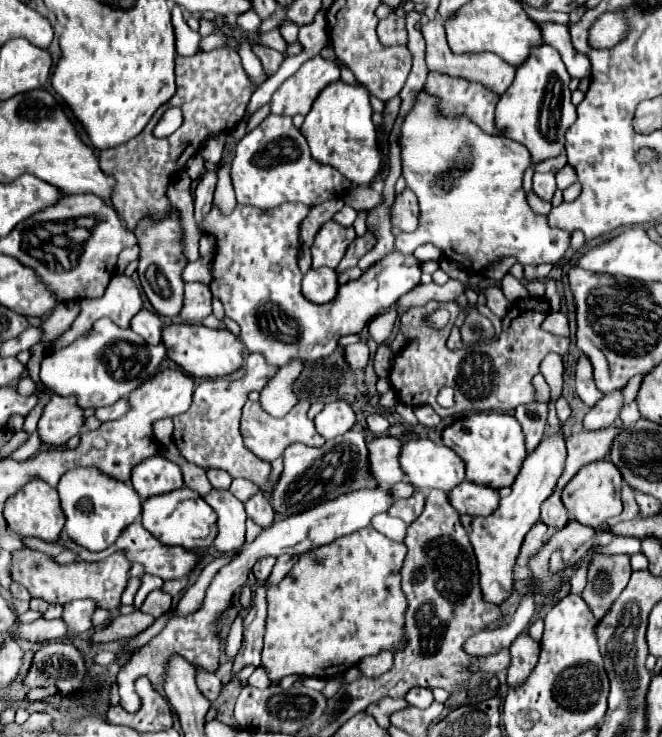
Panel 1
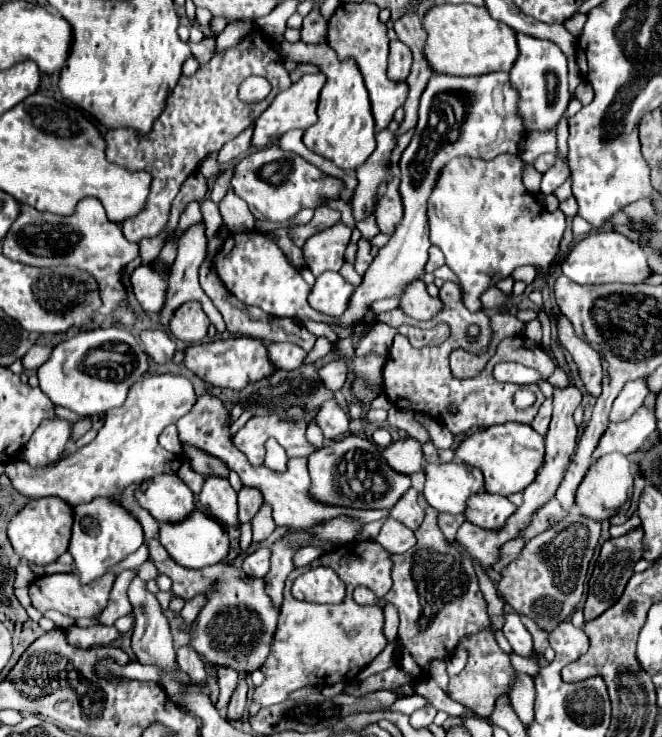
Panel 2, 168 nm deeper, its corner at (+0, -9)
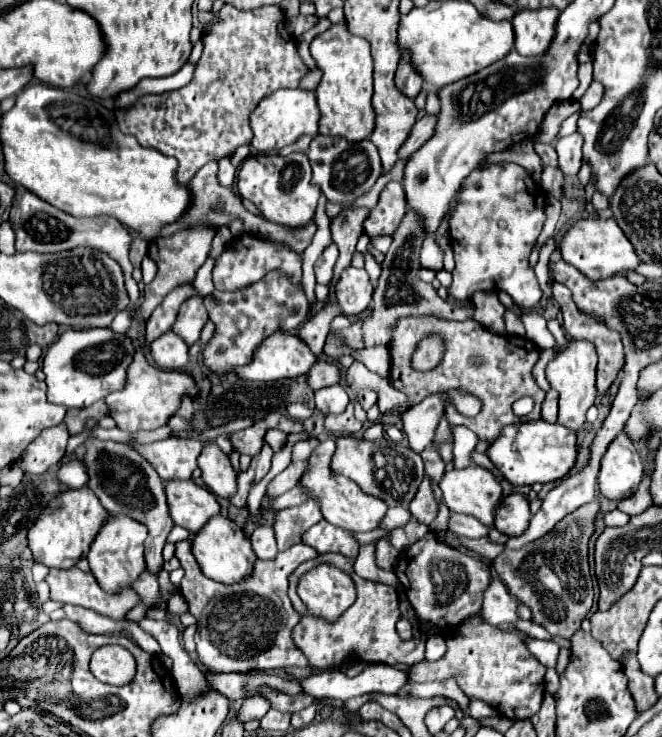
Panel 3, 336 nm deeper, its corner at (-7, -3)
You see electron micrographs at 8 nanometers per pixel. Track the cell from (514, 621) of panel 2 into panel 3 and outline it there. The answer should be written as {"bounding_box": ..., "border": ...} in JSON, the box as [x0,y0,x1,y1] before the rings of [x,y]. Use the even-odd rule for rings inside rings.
{"bounding_box":[481,579,517,625],"border":[[[491,579],[487,591],[483,591],[481,617],[489,625],[499,625],[517,619],[517,599],[509,593],[503,581]]]}

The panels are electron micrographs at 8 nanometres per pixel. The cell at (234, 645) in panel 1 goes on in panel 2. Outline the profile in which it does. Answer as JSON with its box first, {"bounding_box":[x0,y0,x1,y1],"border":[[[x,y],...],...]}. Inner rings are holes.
{"bounding_box":[215,667,238,709],"border":[[[218,667],[218,685],[220,685],[220,697],[215,704],[217,709],[222,709],[228,705],[230,701],[230,695],[236,687],[236,681],[238,681],[238,671],[236,669],[230,669],[230,667]]]}

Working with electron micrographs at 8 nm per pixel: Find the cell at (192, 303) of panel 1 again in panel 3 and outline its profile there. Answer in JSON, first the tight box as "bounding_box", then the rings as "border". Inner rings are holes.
{"bounding_box":[171,295,207,345],"border":[[[193,295],[191,299],[185,299],[183,305],[179,307],[179,313],[171,331],[181,335],[187,345],[193,345],[199,341],[199,333],[205,321],[207,321],[207,311],[203,307],[203,299]]]}

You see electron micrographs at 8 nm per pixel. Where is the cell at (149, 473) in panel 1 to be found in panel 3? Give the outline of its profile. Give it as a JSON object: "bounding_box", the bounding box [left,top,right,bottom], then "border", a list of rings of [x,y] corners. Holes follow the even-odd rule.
{"bounding_box":[165,481,221,533],"border":[[[169,481],[165,491],[173,521],[191,533],[201,531],[207,519],[219,515],[221,511],[217,497],[193,481]]]}

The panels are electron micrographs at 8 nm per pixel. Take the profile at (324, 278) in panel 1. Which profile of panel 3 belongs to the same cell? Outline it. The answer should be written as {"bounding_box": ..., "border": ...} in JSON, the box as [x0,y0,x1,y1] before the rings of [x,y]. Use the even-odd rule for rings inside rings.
{"bounding_box":[337,267,373,315],"border":[[[347,267],[341,273],[341,281],[337,285],[337,301],[343,309],[343,315],[361,315],[369,309],[373,299],[373,287],[365,269]]]}

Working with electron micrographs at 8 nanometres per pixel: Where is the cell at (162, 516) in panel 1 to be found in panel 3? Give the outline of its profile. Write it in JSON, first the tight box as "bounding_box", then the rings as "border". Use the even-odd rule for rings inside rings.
{"bounding_box":[193,515,257,585],"border":[[[223,515],[209,519],[209,523],[199,531],[199,535],[193,539],[193,555],[207,577],[225,585],[233,585],[247,579],[247,575],[251,575],[253,565],[257,561],[257,555],[251,551],[249,537],[243,533],[243,529],[237,523],[233,523]]]}

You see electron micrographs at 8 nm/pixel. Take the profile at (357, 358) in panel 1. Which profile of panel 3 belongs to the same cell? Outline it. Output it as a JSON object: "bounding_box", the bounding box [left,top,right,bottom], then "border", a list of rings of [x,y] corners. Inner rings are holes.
{"bounding_box":[307,361,341,389],"border":[[[317,361],[307,373],[307,383],[311,389],[321,389],[321,387],[339,383],[339,377],[341,377],[341,371],[337,369],[337,365],[327,361]]]}

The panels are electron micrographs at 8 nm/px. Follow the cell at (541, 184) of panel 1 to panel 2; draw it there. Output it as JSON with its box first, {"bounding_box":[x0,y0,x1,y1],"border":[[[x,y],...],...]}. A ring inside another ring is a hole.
{"bounding_box":[540,159,570,195],"border":[[[556,159],[556,165],[550,167],[544,175],[542,175],[542,183],[540,183],[540,191],[544,195],[550,195],[554,193],[556,187],[560,187],[566,179],[570,177],[570,169],[568,169],[568,163],[562,161],[562,159]]]}

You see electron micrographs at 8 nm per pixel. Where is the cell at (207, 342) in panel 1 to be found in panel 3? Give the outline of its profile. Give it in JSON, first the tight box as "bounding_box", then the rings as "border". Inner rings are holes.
{"bounding_box":[235,331,317,381],"border":[[[277,331],[261,343],[249,365],[235,369],[235,375],[247,381],[279,381],[305,375],[315,361],[317,355],[311,355],[297,335]]]}

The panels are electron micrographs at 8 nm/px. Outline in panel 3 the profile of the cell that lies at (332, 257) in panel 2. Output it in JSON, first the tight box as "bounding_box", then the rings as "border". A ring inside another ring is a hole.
{"bounding_box":[315,243,339,285],"border":[[[335,243],[329,245],[329,247],[323,251],[323,255],[321,255],[321,257],[317,259],[317,263],[315,263],[315,279],[317,279],[317,283],[329,285],[329,281],[331,281],[331,277],[333,277],[333,265],[335,265],[337,257],[339,257],[339,251],[337,251]]]}

